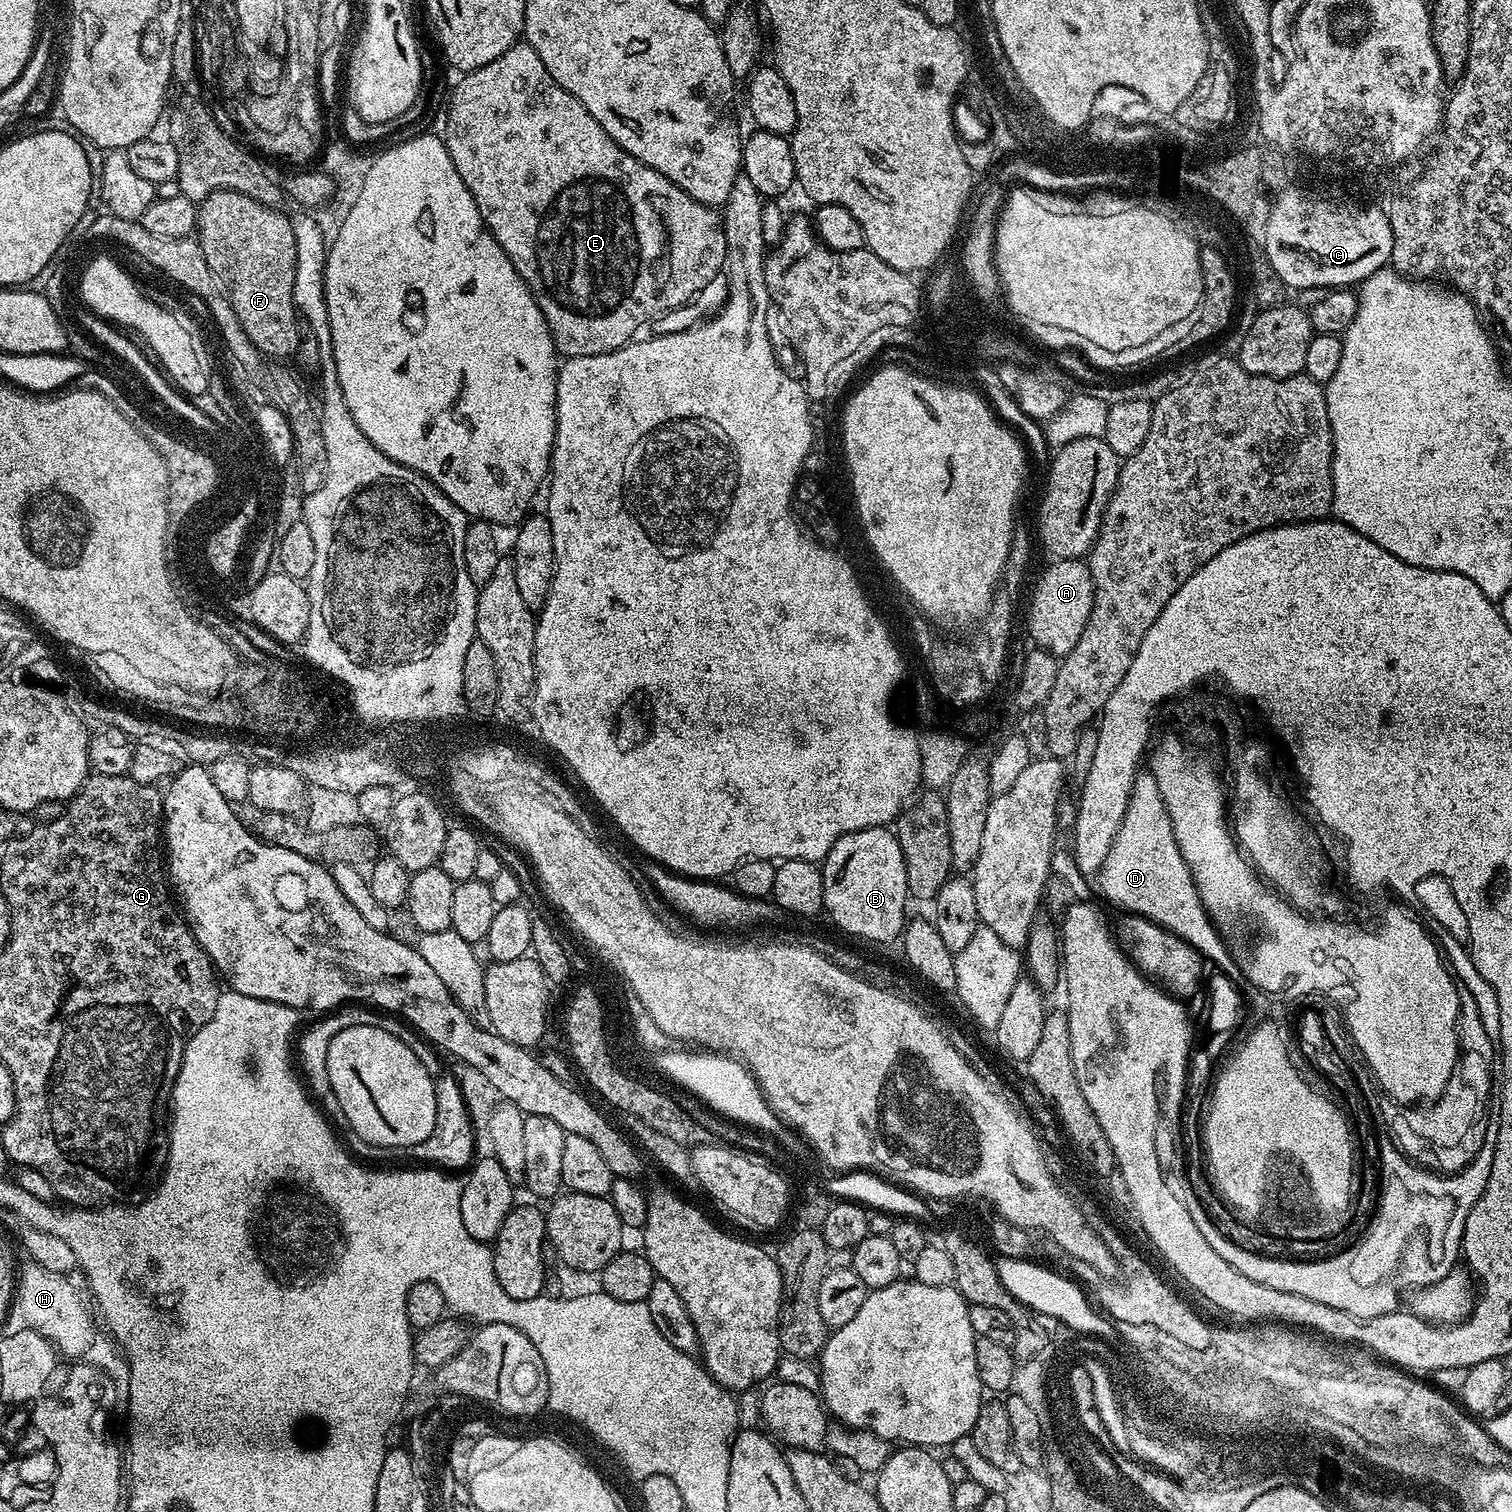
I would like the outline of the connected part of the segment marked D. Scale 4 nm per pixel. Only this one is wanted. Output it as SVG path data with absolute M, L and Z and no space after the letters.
M1141 771L1132 783L1126 814L1118 826L1110 854L1104 856L1102 866L1094 877L1094 883L1110 903L1122 908L1120 910L1152 920L1196 948L1205 961L1213 960L1221 973L1228 977L1235 975L1230 967L1230 954L1224 953L1221 947L1219 930L1200 901L1196 889L1197 877L1190 874L1182 850L1178 850L1162 790L1158 790L1158 782L1151 771Z

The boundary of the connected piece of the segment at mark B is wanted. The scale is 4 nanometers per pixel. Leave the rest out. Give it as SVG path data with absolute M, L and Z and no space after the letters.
M863 828L857 832L848 832L842 838L834 842L834 846L829 850L827 856L822 861L822 871L824 874L824 912L829 916L842 931L848 936L857 936L860 940L873 940L876 944L884 944L887 940L892 940L901 935L906 927L906 915L904 911L908 908L910 897L908 895L908 883L906 882L906 862L902 858L902 846L898 842L895 831L883 828Z

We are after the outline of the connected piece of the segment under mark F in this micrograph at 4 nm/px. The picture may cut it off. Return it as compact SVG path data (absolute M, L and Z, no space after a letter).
M217 190L199 201L194 229L202 254L206 254L206 262L216 274L220 273L227 280L224 291L234 306L234 314L238 314L242 330L246 330L246 338L250 338L250 342L254 342L254 346L258 346L258 350L269 358L295 357L302 339L302 332L296 329L298 309L292 297L295 280L294 228L289 217L283 216L280 211L279 207L263 204L241 192Z

